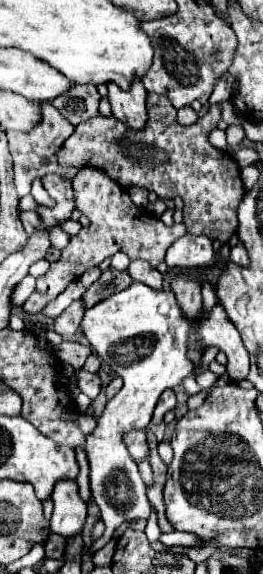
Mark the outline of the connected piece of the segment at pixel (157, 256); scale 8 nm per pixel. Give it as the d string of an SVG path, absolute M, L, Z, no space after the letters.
M81 168L73 182L77 210L81 210L91 220L91 226L81 228L81 232L73 236L69 246L61 252L61 258L51 264L49 272L37 278L37 288L33 296L23 304L25 314L33 316L41 312L51 300L55 300L67 288L69 282L77 280L87 268L99 266L105 258L113 256L115 252L125 252L129 260L147 260L153 268L157 268L163 262L167 248L185 234L185 224L165 226L157 216L149 216L147 212L135 208L129 194L99 168Z

